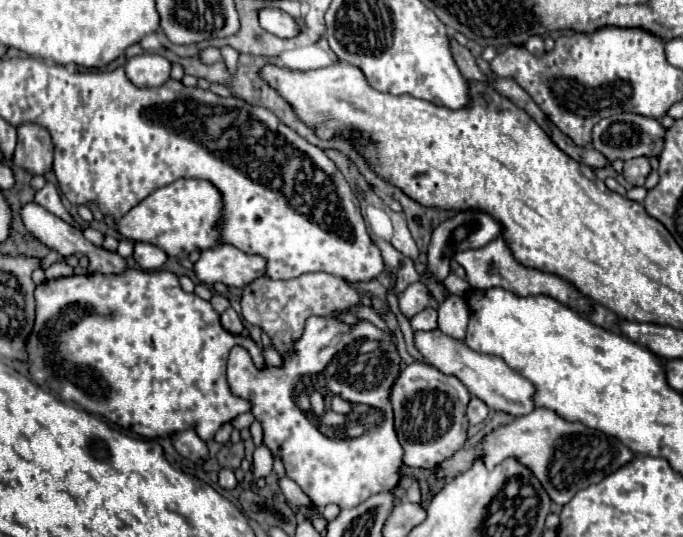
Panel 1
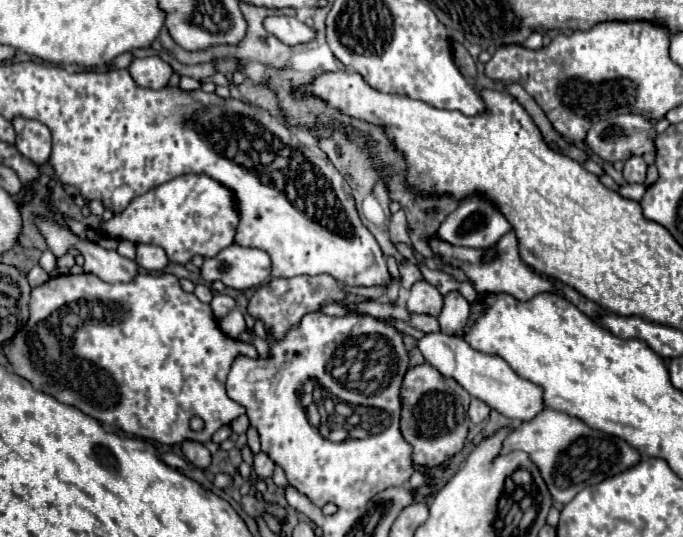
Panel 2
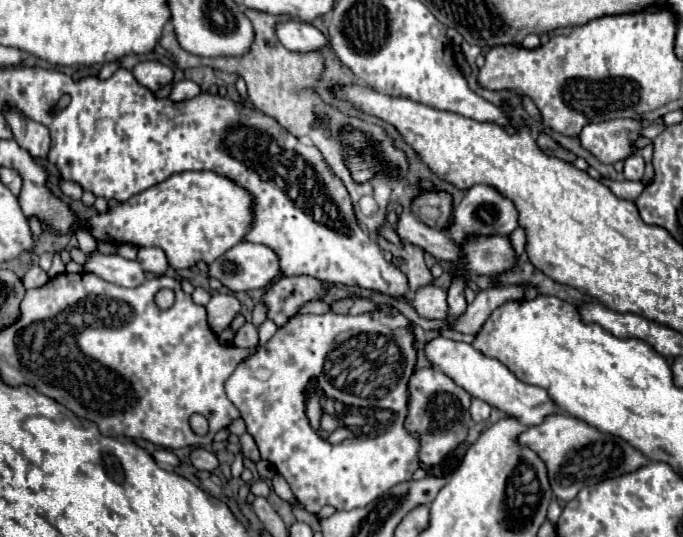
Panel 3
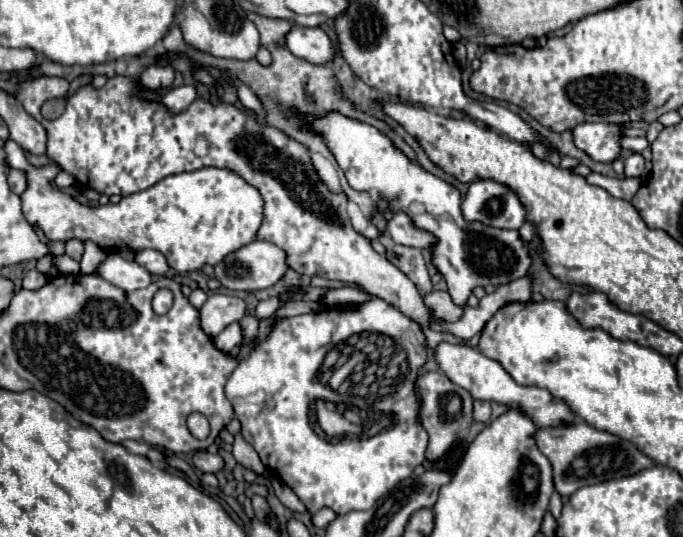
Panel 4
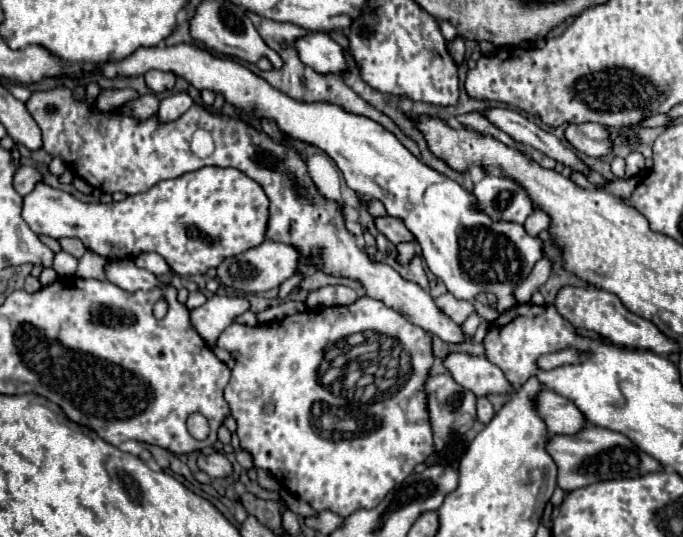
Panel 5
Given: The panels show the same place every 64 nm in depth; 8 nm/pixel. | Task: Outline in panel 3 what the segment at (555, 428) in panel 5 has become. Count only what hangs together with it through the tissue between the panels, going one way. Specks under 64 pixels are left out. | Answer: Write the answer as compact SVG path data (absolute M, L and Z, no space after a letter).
M436 336L434 340L430 340L424 346L424 352L426 352L426 358L430 360L430 364L434 368L438 368L448 378L452 378L472 398L488 402L490 406L494 406L494 408L502 410L504 414L516 418L520 424L534 426L534 424L540 424L548 414L556 412L556 406L548 398L544 388L516 380L516 376L512 376L512 372L504 364L500 364L500 360L484 356L482 352L476 352L466 342L454 342L454 340L448 340L444 336Z

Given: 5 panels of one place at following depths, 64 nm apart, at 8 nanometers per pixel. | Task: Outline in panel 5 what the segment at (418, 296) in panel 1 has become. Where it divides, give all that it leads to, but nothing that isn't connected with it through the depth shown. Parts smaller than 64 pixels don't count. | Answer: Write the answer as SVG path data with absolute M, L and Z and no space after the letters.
M450 292L438 296L434 302L436 302L436 306L438 306L448 318L452 318L456 324L462 324L472 312L476 312L474 306L472 306L472 302L468 302L468 300L456 300Z

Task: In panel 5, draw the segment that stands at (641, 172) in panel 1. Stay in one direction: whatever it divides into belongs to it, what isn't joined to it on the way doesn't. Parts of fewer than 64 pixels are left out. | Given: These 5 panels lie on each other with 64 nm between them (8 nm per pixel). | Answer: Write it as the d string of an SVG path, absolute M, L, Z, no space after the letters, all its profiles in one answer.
M630 152L626 158L626 176L638 176L644 170L644 156L640 152Z

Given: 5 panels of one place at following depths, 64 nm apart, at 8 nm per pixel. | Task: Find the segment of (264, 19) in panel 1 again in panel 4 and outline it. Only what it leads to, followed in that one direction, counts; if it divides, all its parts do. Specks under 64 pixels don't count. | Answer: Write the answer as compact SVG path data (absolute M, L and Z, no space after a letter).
M294 24L284 38L294 56L312 64L326 64L334 58L334 46L322 28L304 28Z

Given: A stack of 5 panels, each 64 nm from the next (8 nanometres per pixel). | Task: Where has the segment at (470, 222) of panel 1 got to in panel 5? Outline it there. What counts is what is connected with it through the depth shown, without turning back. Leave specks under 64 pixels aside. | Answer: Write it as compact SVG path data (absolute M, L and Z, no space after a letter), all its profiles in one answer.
M486 174L474 184L472 196L476 208L486 216L492 216L492 220L508 220L516 224L524 224L534 206L522 186L498 174Z

